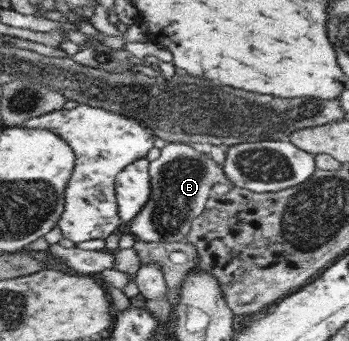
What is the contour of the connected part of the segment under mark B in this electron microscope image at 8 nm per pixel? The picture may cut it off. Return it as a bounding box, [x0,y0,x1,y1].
[130,142,227,243]

